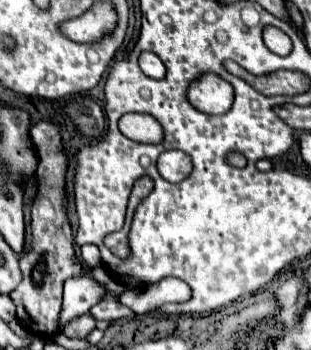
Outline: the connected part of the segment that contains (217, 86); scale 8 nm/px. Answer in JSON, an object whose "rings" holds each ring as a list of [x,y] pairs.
{"rings":[[[205,74],[199,78],[199,82],[191,84],[189,98],[197,110],[203,110],[207,114],[225,114],[231,108],[235,96],[229,82],[215,78],[215,74]]]}

